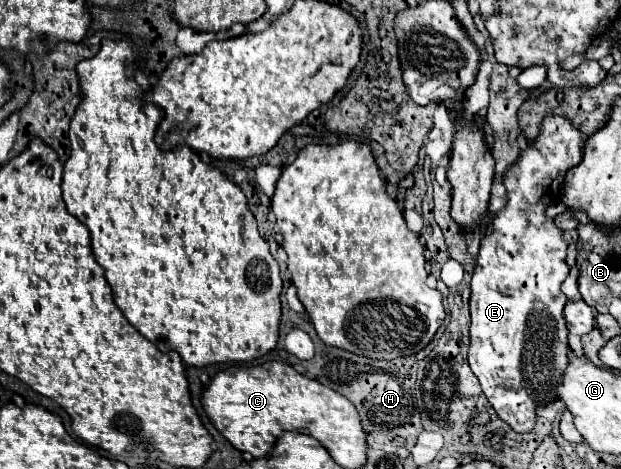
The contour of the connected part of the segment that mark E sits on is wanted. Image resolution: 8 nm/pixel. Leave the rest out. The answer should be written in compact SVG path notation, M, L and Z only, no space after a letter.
M548 116L542 124L540 136L532 144L528 144L528 150L516 160L516 164L506 172L502 180L508 188L508 204L498 214L494 214L494 220L490 222L488 232L482 238L480 254L472 276L472 326L468 362L472 372L480 380L482 392L486 394L500 420L504 420L512 430L520 434L532 432L532 428L536 426L538 406L558 400L558 380L562 380L562 372L566 370L570 356L568 330L562 312L568 298L560 290L560 284L570 272L568 264L564 262L568 244L562 240L562 230L554 226L554 220L548 220L544 216L544 210L552 202L552 196L560 192L566 172L582 160L582 154L584 152L580 132L566 118Z

